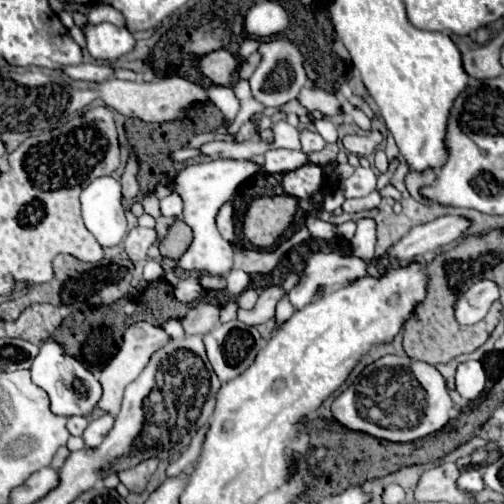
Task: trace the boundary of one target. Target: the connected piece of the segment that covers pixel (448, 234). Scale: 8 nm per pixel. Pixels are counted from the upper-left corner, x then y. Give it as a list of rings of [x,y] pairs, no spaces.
[[[440,216],[432,222],[414,226],[402,240],[398,240],[390,250],[388,256],[396,260],[410,260],[420,254],[428,254],[438,250],[446,244],[456,242],[464,236],[464,232],[472,226],[472,220],[466,216]]]

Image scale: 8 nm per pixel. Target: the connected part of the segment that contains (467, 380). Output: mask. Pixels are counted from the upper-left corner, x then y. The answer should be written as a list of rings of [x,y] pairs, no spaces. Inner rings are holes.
[[[468,360],[462,362],[456,370],[456,390],[462,398],[474,400],[486,386],[486,372],[480,362]]]

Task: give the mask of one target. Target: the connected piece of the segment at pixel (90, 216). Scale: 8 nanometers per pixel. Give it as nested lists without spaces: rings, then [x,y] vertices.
[[[104,176],[82,190],[82,218],[102,248],[120,244],[126,236],[126,216],[118,180]]]

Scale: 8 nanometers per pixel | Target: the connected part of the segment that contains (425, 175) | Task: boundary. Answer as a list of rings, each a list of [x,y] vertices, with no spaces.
[[[426,170],[426,172],[422,172],[422,174],[408,172],[408,176],[406,176],[406,188],[408,188],[410,196],[412,196],[414,200],[418,200],[418,198],[422,196],[420,190],[426,188],[426,186],[430,186],[434,180],[436,180],[434,170]]]

